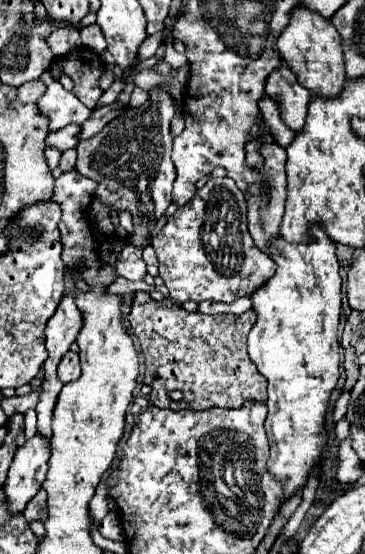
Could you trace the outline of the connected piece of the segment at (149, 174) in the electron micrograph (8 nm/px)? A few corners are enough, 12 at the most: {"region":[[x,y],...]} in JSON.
{"region":[[162,86],[76,146],[134,246],[172,202],[174,98]]}

